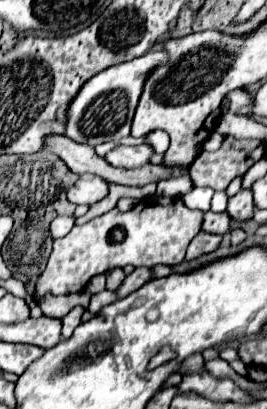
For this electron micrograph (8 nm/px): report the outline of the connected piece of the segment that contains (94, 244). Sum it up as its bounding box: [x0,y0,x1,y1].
[33,198,203,302]

